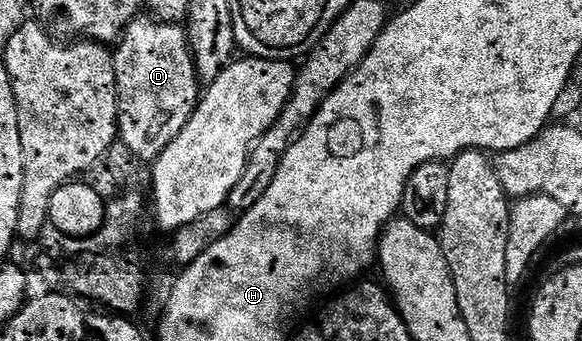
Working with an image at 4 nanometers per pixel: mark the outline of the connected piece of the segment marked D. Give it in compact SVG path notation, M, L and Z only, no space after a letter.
M140 16L128 24L117 43L117 49L113 57L119 89L119 138L140 163L151 164L161 156L161 152L165 152L181 128L189 124L191 114L199 105L201 83L195 71L191 45L187 43L187 32L182 25L160 22L154 16Z

